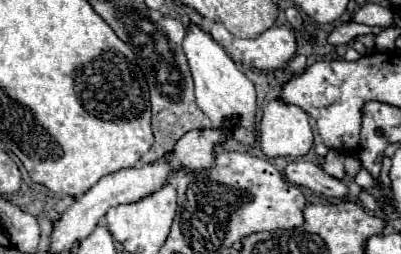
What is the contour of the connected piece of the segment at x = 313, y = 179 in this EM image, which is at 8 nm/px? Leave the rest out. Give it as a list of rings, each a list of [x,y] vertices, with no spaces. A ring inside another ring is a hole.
[[[293,161],[285,167],[285,177],[289,183],[307,187],[315,193],[323,193],[327,197],[345,197],[347,185],[343,181],[337,181],[335,177],[329,177],[319,165],[311,161]]]

